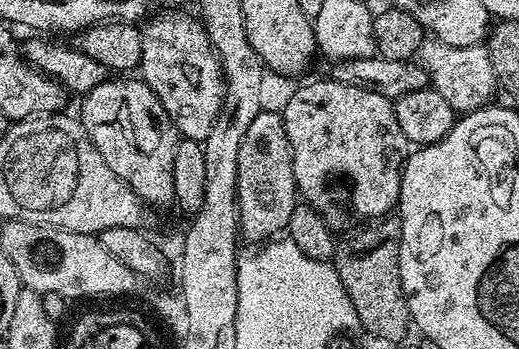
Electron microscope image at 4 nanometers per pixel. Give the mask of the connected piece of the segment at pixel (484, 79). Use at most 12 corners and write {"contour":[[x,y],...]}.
{"contour":[[425,40],[418,61],[461,115],[498,91],[487,45]]}

